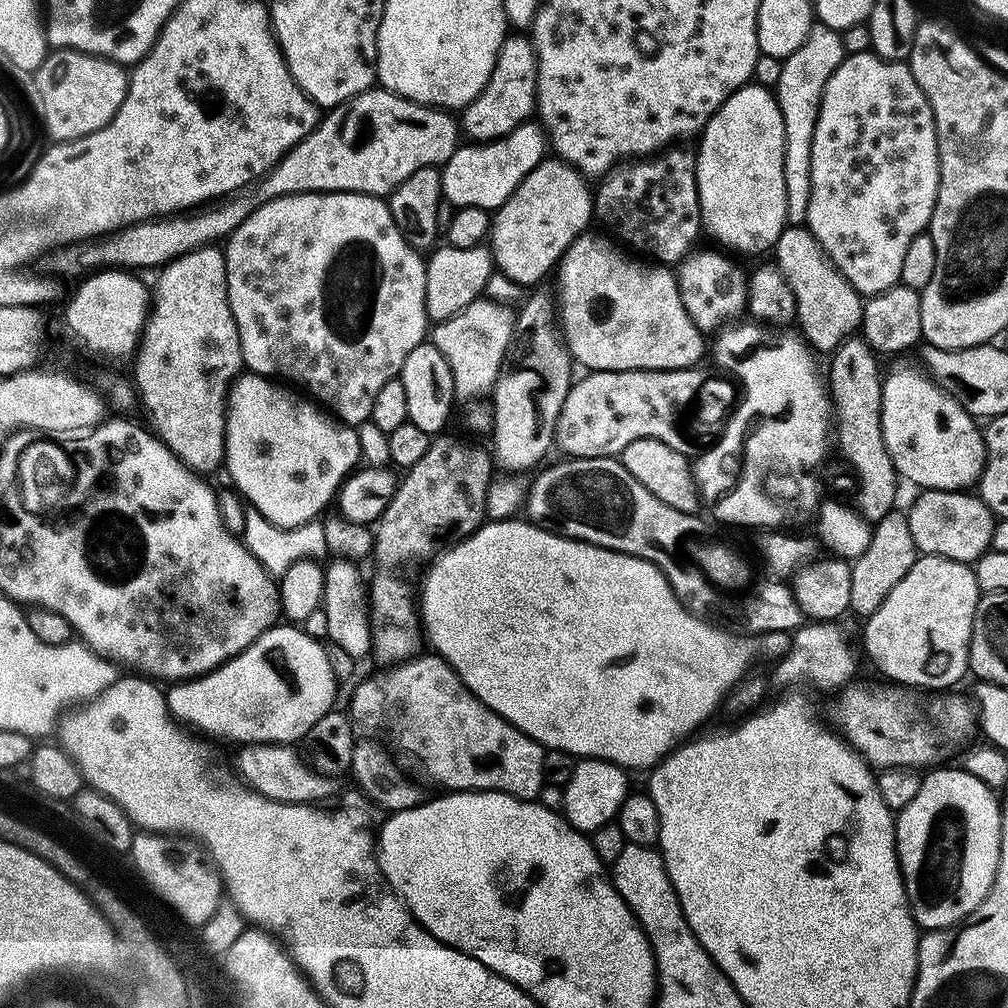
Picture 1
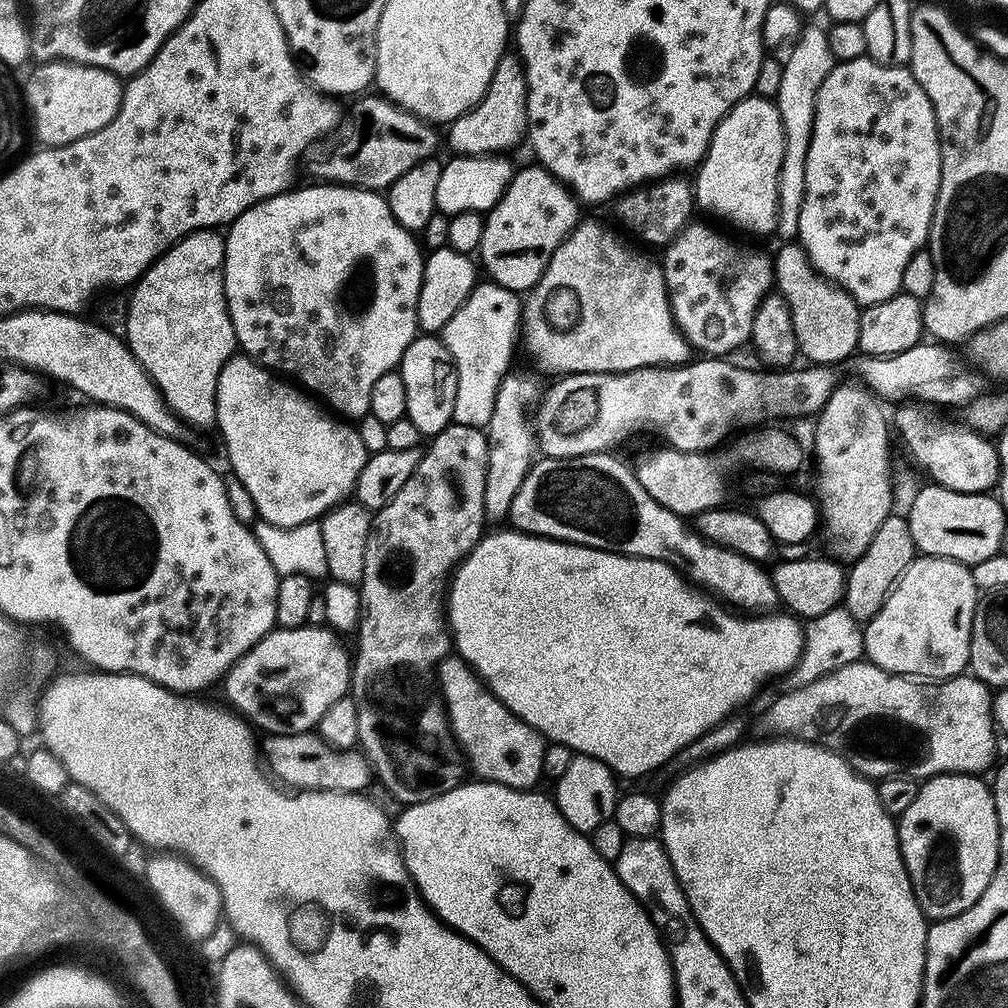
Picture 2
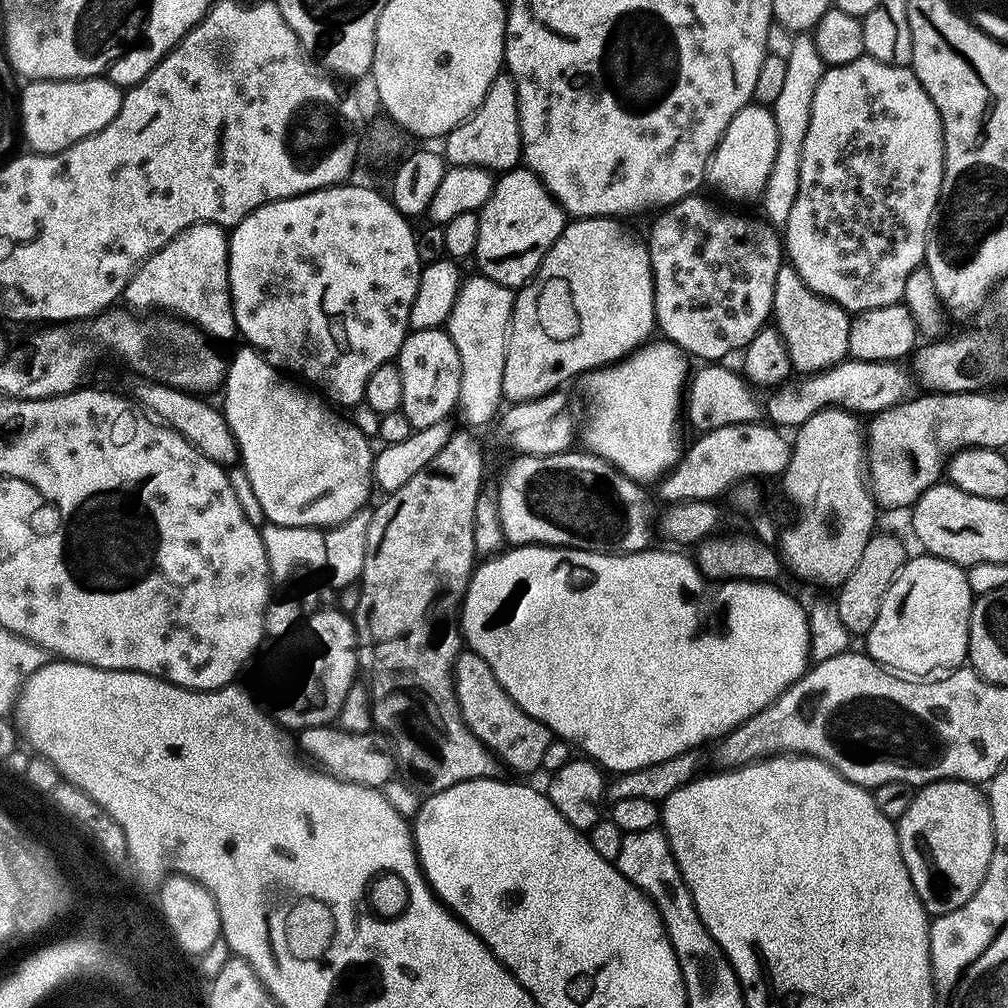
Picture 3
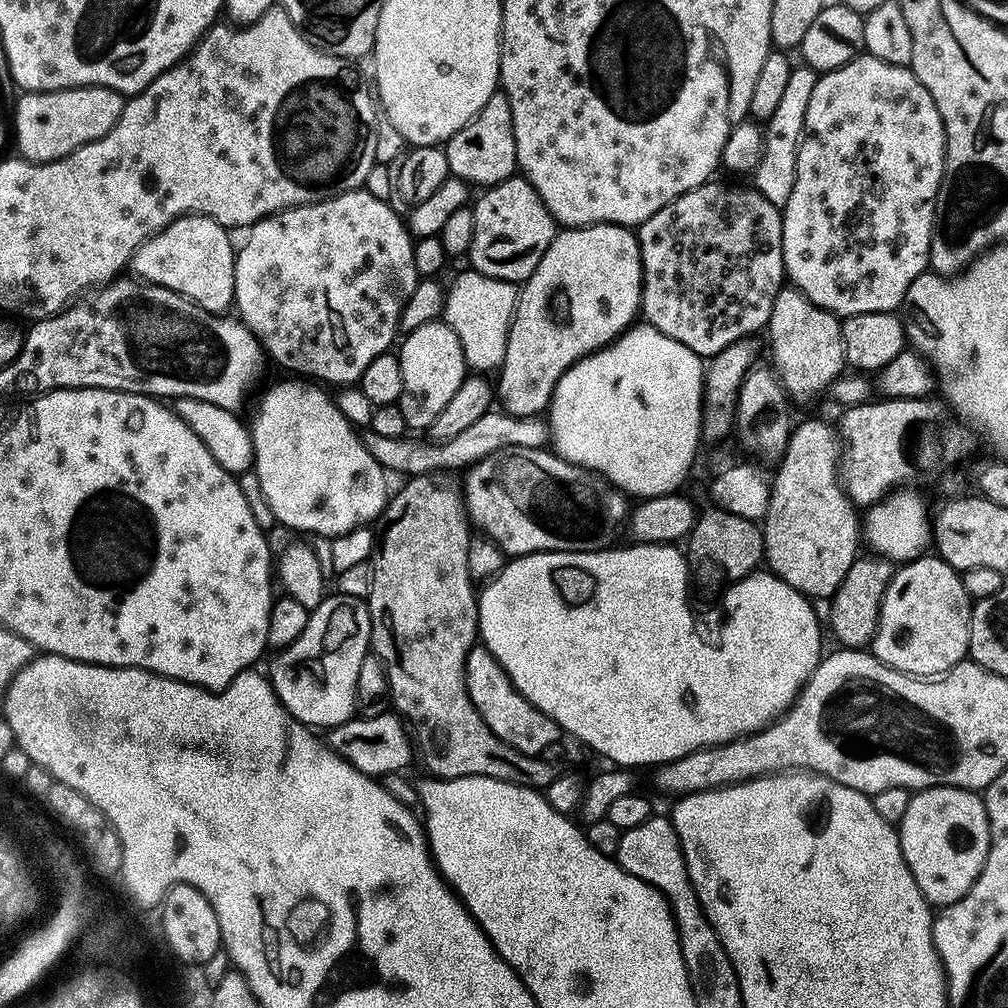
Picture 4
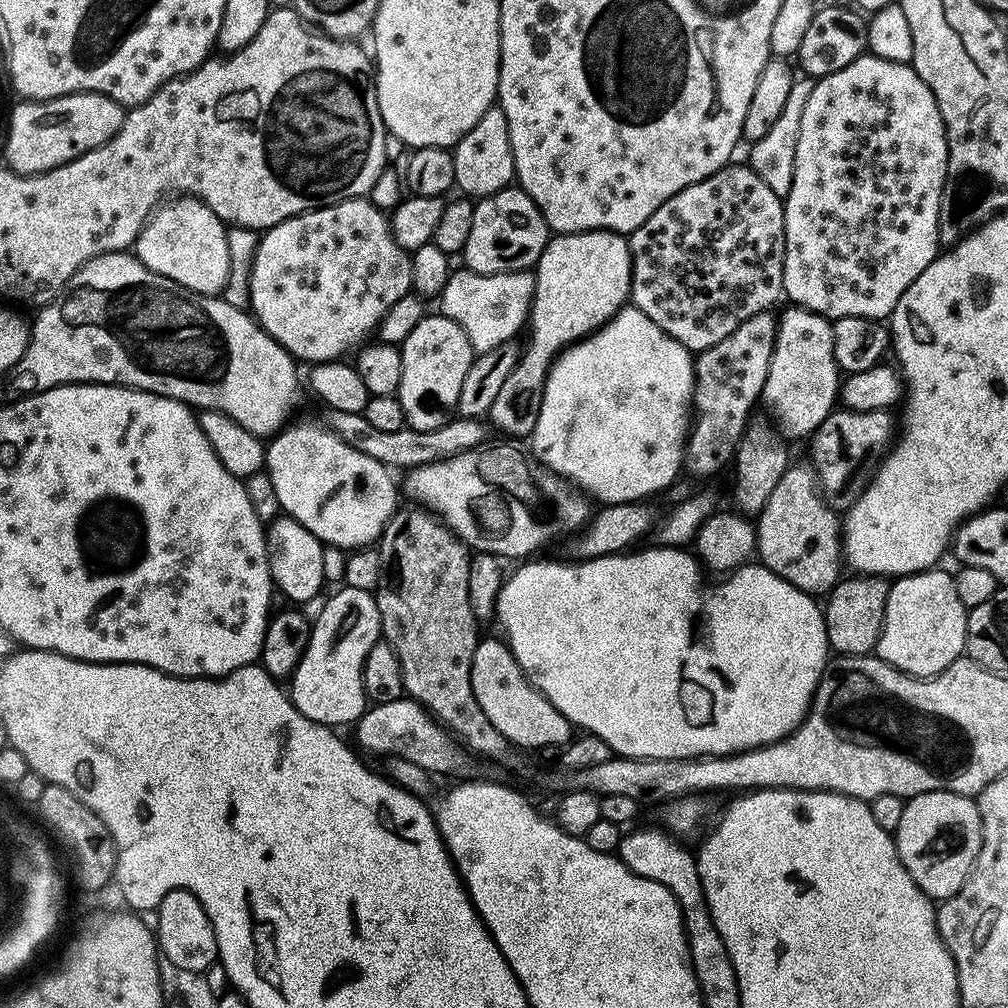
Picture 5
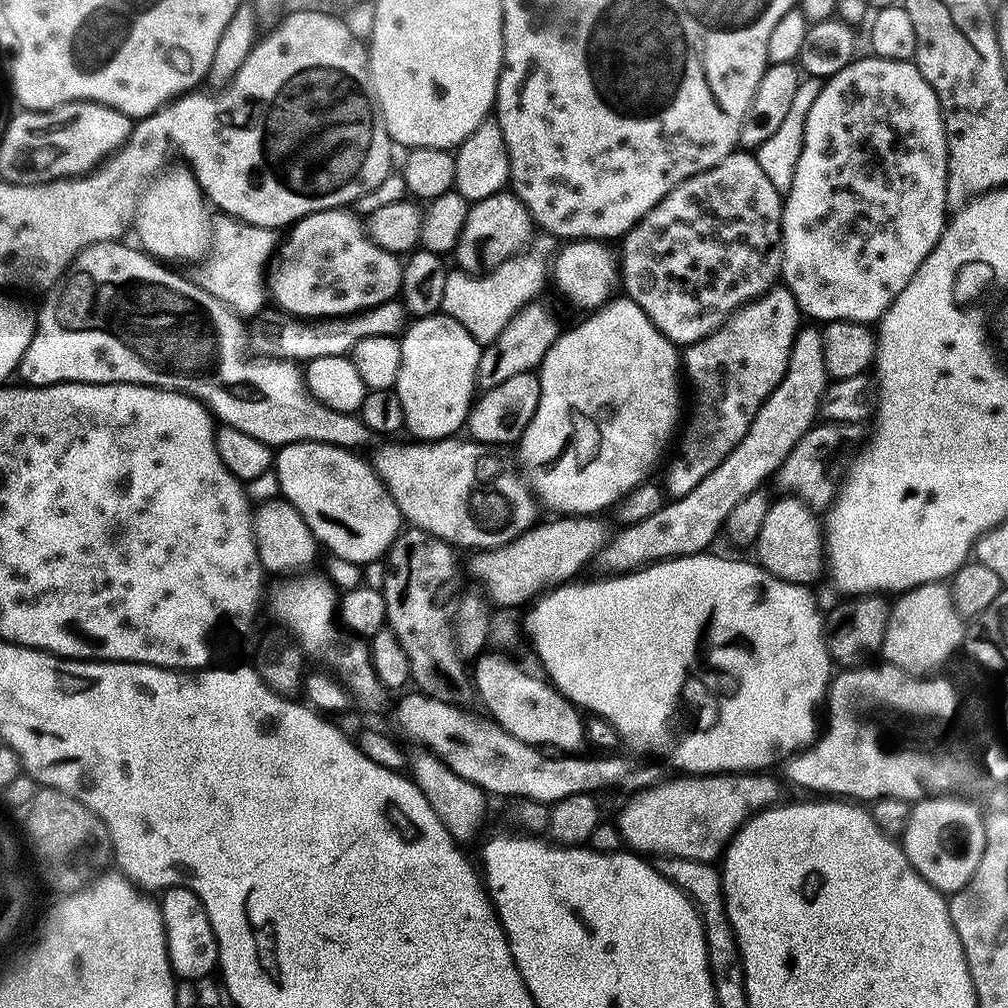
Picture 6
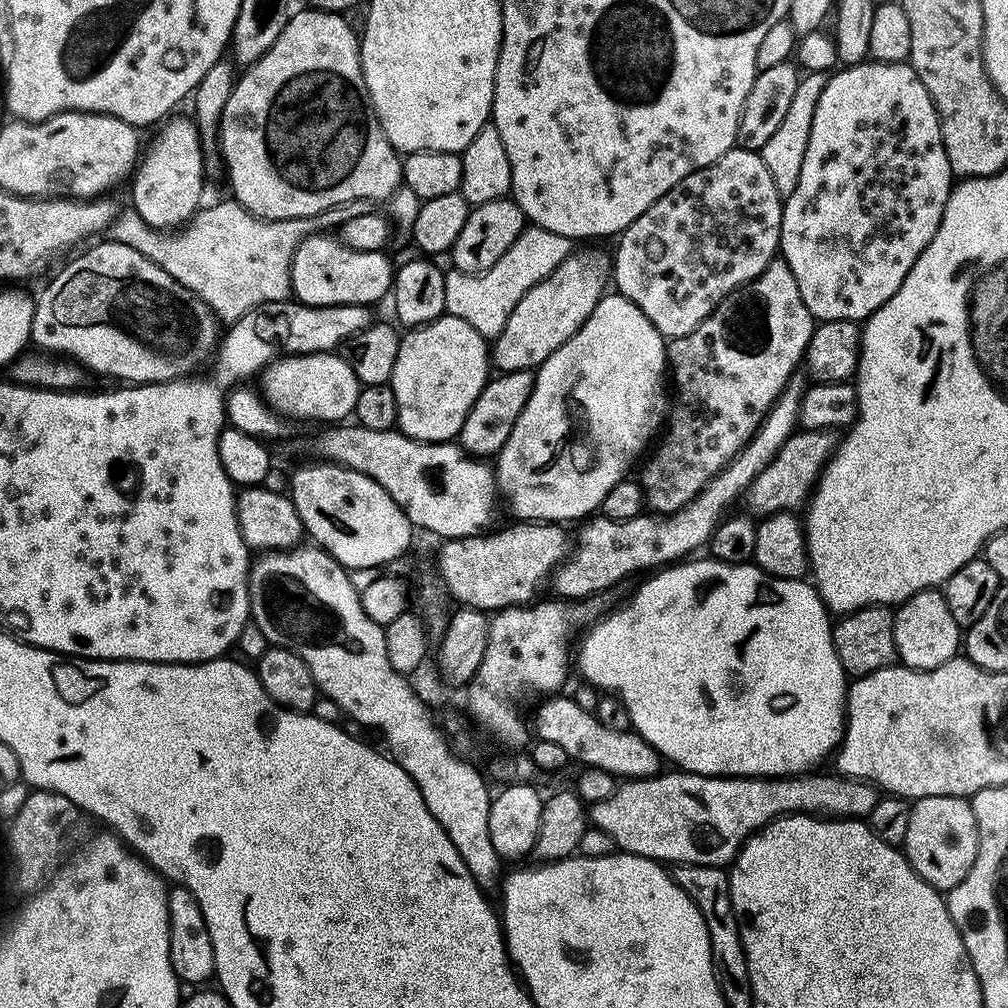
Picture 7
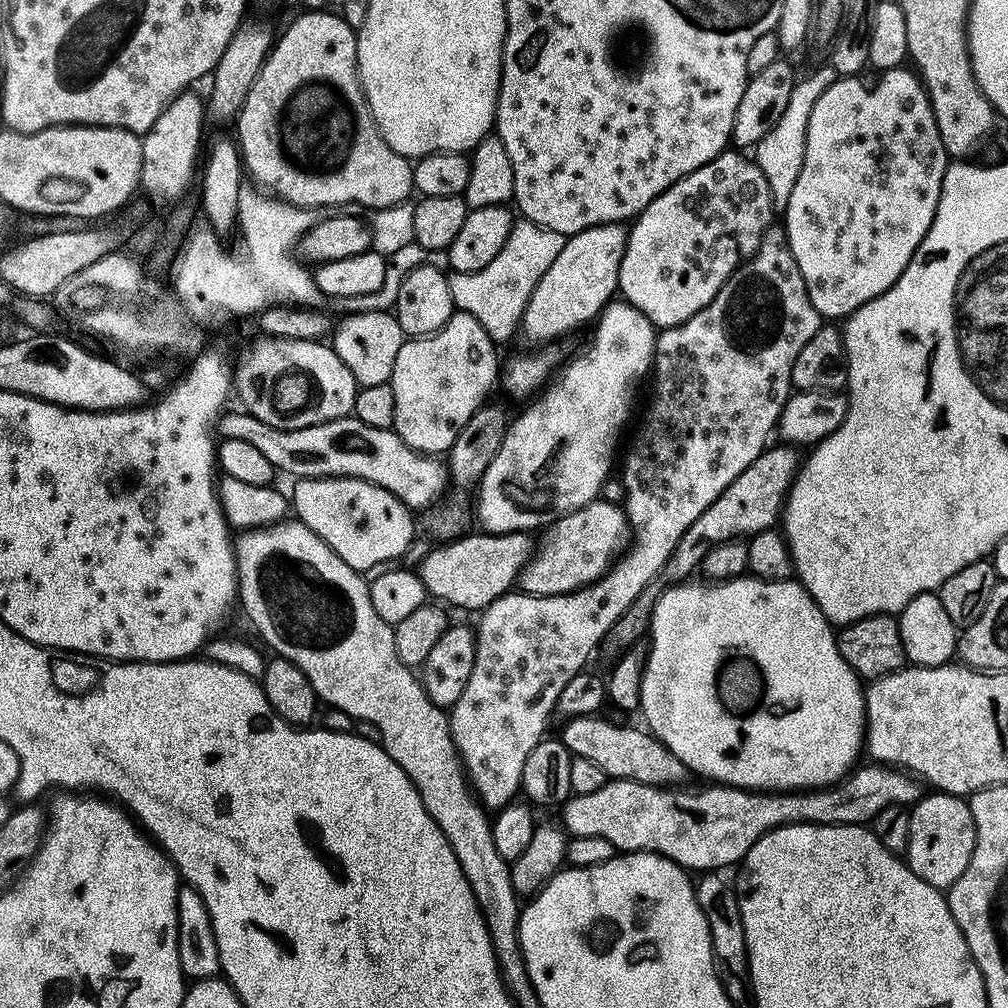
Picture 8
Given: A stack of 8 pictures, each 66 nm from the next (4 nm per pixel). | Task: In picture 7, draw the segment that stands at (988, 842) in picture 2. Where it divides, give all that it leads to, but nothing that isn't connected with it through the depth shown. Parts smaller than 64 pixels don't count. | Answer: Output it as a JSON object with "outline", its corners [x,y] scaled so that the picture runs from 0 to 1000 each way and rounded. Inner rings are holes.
{"outline":[[[924,790],[908,795],[904,803],[903,819],[899,819],[895,838],[903,859],[931,883],[950,879],[962,867],[970,847],[970,819],[963,797],[954,790]]]}

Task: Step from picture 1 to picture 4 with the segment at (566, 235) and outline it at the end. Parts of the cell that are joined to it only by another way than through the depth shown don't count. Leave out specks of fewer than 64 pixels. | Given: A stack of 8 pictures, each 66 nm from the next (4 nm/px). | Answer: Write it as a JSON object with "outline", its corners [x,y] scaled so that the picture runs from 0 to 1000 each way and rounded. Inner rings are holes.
{"outline":[[[515,173],[502,177],[502,181],[494,181],[488,187],[479,188],[475,193],[472,202],[470,198],[467,203],[470,212],[470,240],[466,240],[463,257],[468,258],[467,265],[471,269],[515,283],[524,278],[526,272],[530,272],[534,260],[538,260],[538,252],[542,252],[554,229],[552,217],[546,208],[542,208],[538,196],[534,196],[534,188],[530,188],[528,182]]]}

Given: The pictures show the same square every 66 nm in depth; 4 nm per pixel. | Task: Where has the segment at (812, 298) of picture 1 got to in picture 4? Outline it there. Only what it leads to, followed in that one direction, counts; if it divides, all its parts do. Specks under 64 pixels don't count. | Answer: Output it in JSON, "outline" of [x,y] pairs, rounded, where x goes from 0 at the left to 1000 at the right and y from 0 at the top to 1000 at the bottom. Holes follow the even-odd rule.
{"outline":[[[779,284],[768,296],[761,329],[766,336],[768,368],[787,398],[806,397],[813,389],[820,390],[838,368],[834,314],[808,304],[791,286]]]}

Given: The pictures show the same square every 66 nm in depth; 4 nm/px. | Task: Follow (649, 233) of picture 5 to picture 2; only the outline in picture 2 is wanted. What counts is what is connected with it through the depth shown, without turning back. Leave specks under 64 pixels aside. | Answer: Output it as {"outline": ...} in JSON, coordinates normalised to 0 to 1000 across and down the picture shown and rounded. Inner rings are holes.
{"outline":[[[685,220],[658,247],[657,265],[661,276],[663,299],[667,305],[667,313],[675,329],[683,336],[684,342],[690,345],[691,350],[702,355],[718,355],[729,345],[734,345],[746,336],[748,315],[753,302],[768,286],[768,271],[766,269],[767,255],[750,246],[741,246],[722,234],[717,234],[710,226],[702,222]]]}

